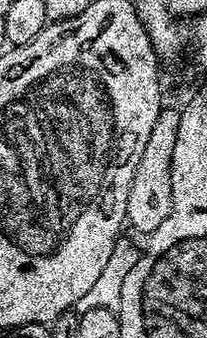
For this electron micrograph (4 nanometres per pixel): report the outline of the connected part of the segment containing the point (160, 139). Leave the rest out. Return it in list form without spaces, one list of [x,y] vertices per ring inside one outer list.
[[[164,108],[157,116],[157,124],[153,124],[153,132],[145,144],[145,152],[141,152],[141,160],[137,164],[137,172],[133,172],[133,185],[129,187],[127,201],[126,225],[131,230],[151,235],[165,221],[165,216],[173,208],[173,147],[177,144],[177,124],[179,110]]]

